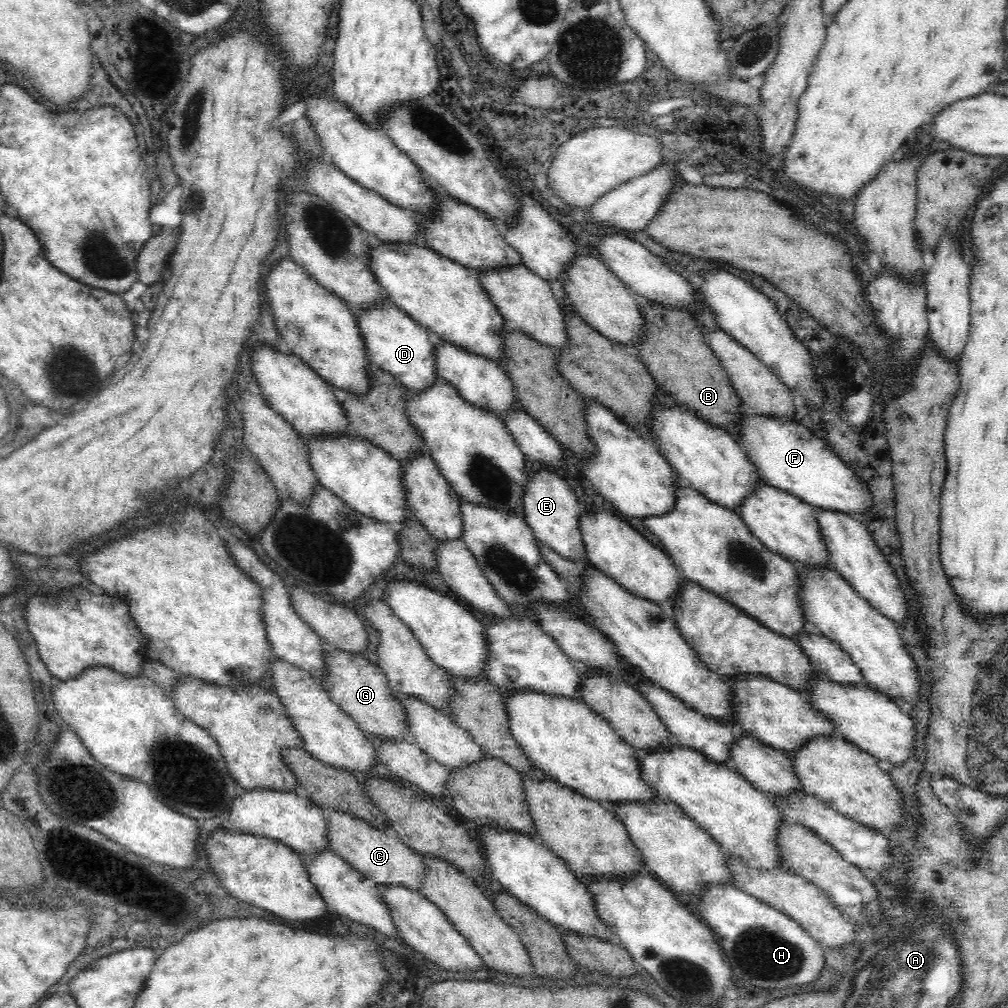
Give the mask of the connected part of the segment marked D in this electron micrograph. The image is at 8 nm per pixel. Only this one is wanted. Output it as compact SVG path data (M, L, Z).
M391 302L386 306L374 305L366 312L359 312L356 317L367 358L372 365L389 372L411 392L424 392L440 379L435 364L435 340L426 327L416 324Z

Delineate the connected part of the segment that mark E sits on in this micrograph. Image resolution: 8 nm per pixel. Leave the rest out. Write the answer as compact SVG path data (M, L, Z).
M542 470L527 478L522 496L522 517L533 531L538 542L552 549L560 557L576 564L588 563L586 547L579 532L580 505L574 491L568 488L564 479Z

